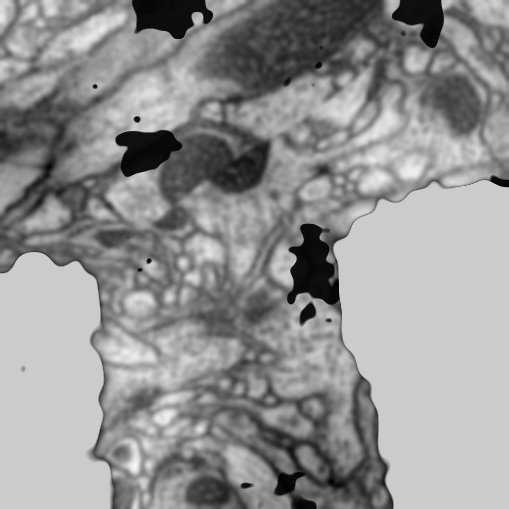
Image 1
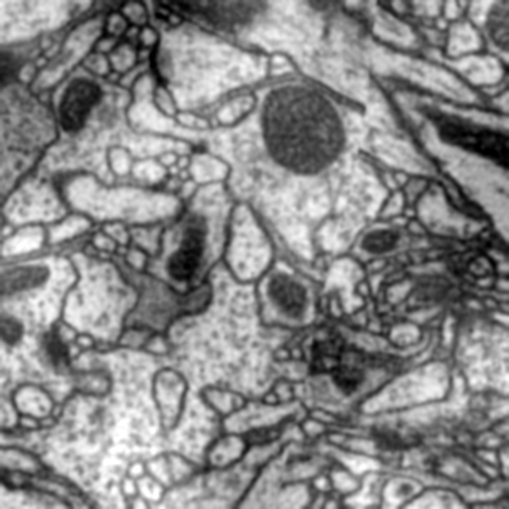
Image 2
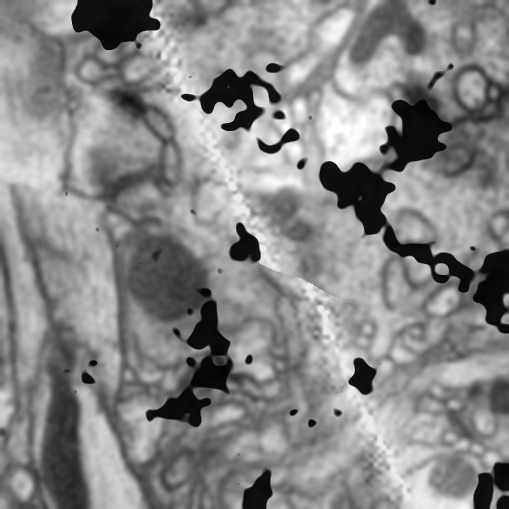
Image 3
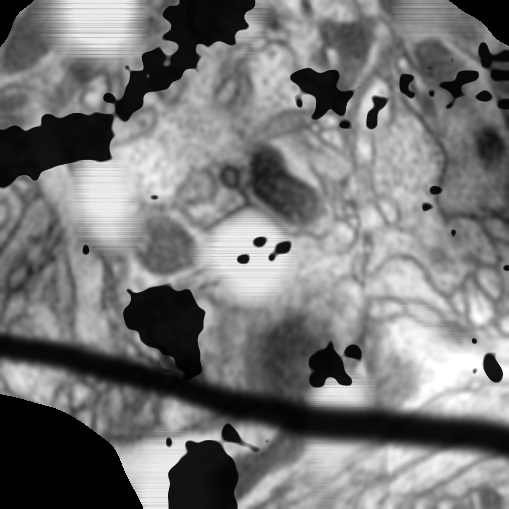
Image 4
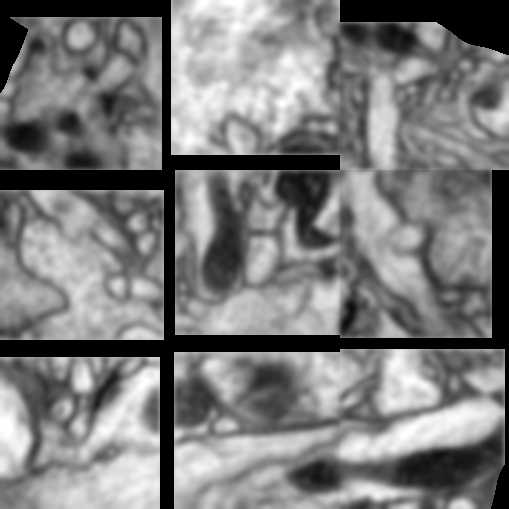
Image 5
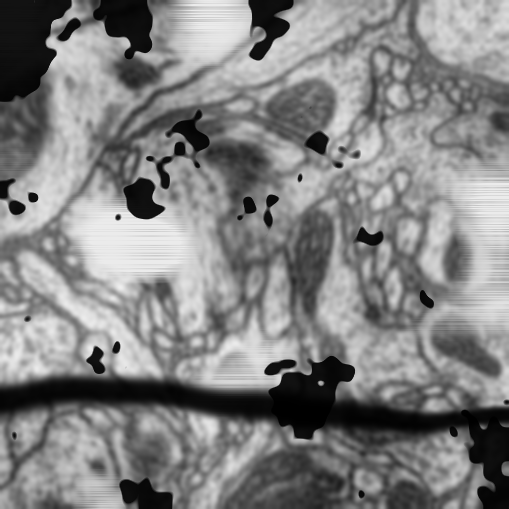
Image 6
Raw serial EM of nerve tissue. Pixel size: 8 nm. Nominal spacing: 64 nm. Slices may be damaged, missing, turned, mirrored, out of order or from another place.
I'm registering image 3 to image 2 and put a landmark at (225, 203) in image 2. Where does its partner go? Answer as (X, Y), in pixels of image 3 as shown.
(231, 234)

